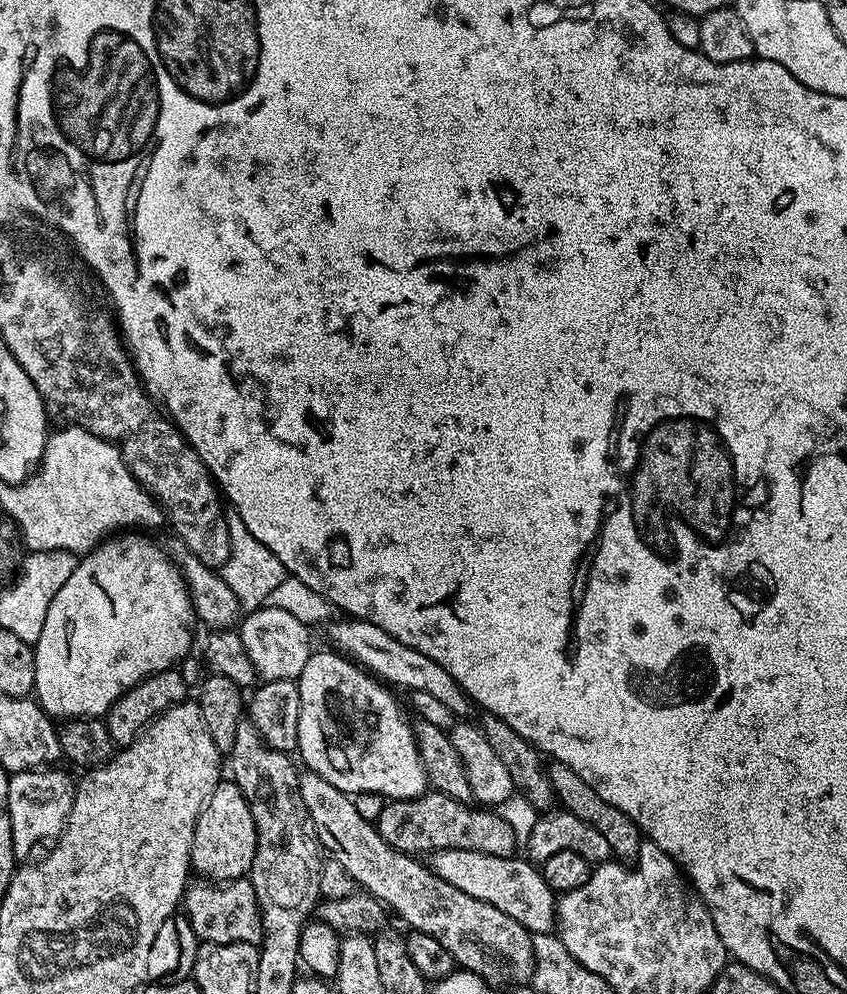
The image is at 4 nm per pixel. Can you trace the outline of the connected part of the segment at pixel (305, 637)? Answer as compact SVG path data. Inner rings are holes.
M262 607L249 611L238 631L242 646L246 646L246 654L250 654L250 662L261 681L299 681L302 666L306 666L314 651L309 625L298 622L298 618L294 618L294 614L286 614L286 610Z

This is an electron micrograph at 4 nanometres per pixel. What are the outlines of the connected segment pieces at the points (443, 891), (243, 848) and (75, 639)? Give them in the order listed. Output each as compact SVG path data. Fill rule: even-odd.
M301 771L299 778L302 802L306 806L306 810L310 810L310 818L316 827L316 836L320 839L321 849L331 859L342 862L346 874L350 874L353 885L360 887L361 884L364 887L361 889L367 895L380 901L389 913L397 912L409 924L407 926L409 929L422 934L430 934L430 938L436 939L456 959L457 965L463 971L477 972L479 976L488 978L491 977L492 967L497 964L496 972L500 976L506 975L509 968L516 976L531 977L534 964L533 933L523 928L518 922L514 922L514 918L510 918L510 914L502 914L502 910L498 910L498 906L490 906L490 902L482 902L478 898L470 898L470 894L462 894L462 890L458 890L458 886L450 886L450 882L438 878L438 874L434 874L427 863L420 861L419 864L416 861L419 859L415 855L392 848L380 837L380 831L376 828L375 823L362 818L362 814L358 814L358 810L354 810L354 802L349 793L338 790L317 772Z
M221 779L204 804L192 839L192 868L212 882L247 877L256 853L256 827L242 790L231 779Z
M116 534L111 537L112 540L109 544L107 542L101 543L99 546L92 549L91 552L81 555L79 559L76 561L76 569L72 574L70 574L70 578L67 579L65 583L62 585L62 590L59 590L58 594L54 595L53 600L50 602L50 608L46 613L46 622L44 627L42 627L41 637L35 642L36 649L36 687L34 689L34 699L37 704L40 705L41 708L44 709L45 712L48 713L49 716L53 718L59 718L59 716L64 716L63 718L100 718L103 717L110 710L110 706L112 703L119 698L123 692L126 690L130 690L134 685L138 682L142 682L147 676L152 676L155 672L161 672L162 670L166 670L167 668L176 668L179 665L179 660L183 658L184 655L187 654L188 651L192 648L192 624L195 625L197 623L196 611L192 608L192 595L188 593L188 584L184 581L183 571L178 567L175 560L172 559L171 555L167 551L164 552L159 548L156 544L151 544L150 541L147 540L144 536L124 536L128 534Z

